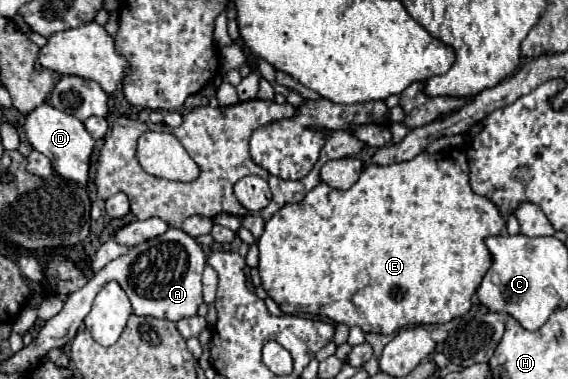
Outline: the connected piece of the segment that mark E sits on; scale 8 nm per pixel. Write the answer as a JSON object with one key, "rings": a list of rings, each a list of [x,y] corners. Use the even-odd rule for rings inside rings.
{"rings":[[[451,148],[443,150],[437,154],[421,152],[417,158],[401,164],[391,164],[391,166],[375,166],[369,164],[359,180],[345,192],[333,190],[327,184],[319,184],[313,188],[303,202],[299,204],[285,204],[267,224],[265,232],[259,238],[259,274],[263,280],[263,288],[267,294],[277,302],[277,306],[285,314],[313,314],[321,318],[329,318],[333,322],[341,322],[345,326],[359,326],[365,334],[367,332],[377,332],[377,334],[393,334],[405,326],[415,326],[415,324],[447,324],[453,318],[465,316],[471,310],[471,296],[479,288],[483,276],[487,274],[487,268],[491,266],[491,258],[485,246],[487,236],[497,236],[507,228],[507,222],[499,208],[485,196],[477,196],[469,184],[469,164],[467,156],[461,148]]]}

